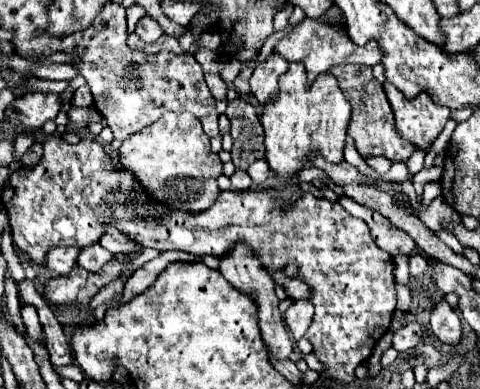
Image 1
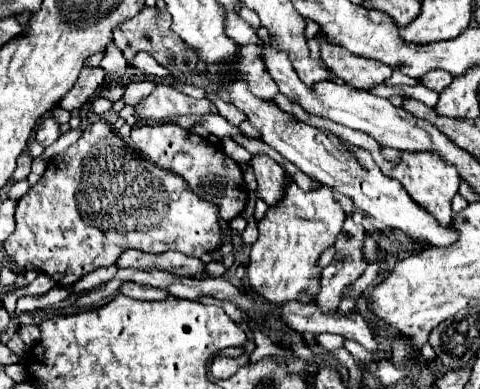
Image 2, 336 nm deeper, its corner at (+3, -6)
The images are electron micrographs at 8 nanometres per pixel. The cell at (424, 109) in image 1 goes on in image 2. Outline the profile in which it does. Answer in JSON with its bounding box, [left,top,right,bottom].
[373,150,461,226]

